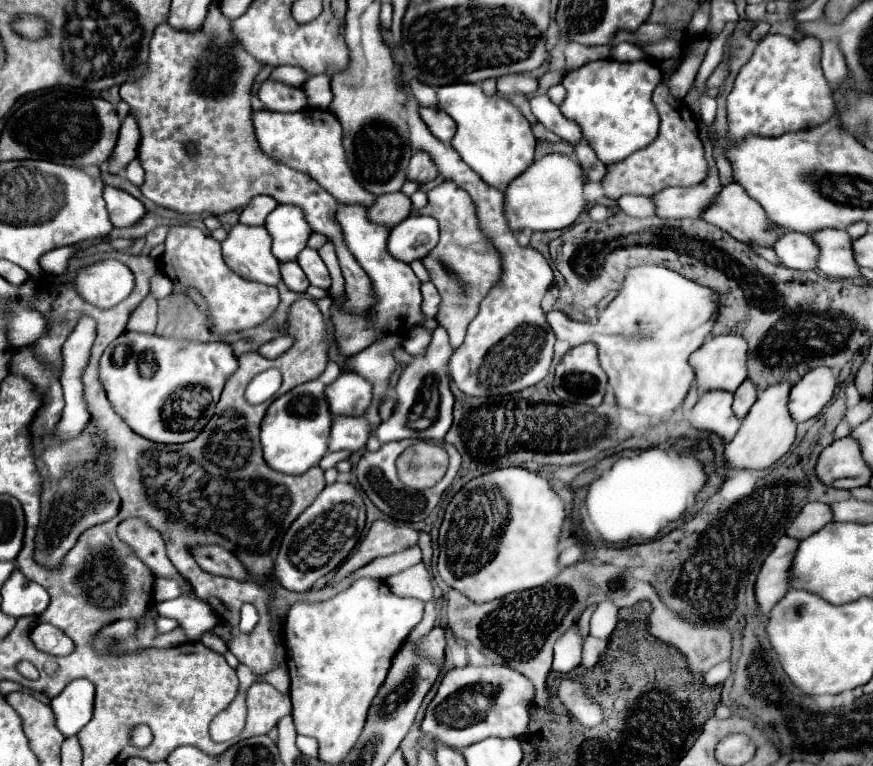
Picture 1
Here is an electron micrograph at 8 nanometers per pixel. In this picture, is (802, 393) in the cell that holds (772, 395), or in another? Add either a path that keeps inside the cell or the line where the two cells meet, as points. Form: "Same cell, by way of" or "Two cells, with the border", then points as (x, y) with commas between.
Two cells, with the border (792, 385), (788, 409), (791, 413), (792, 419), (800, 425)

